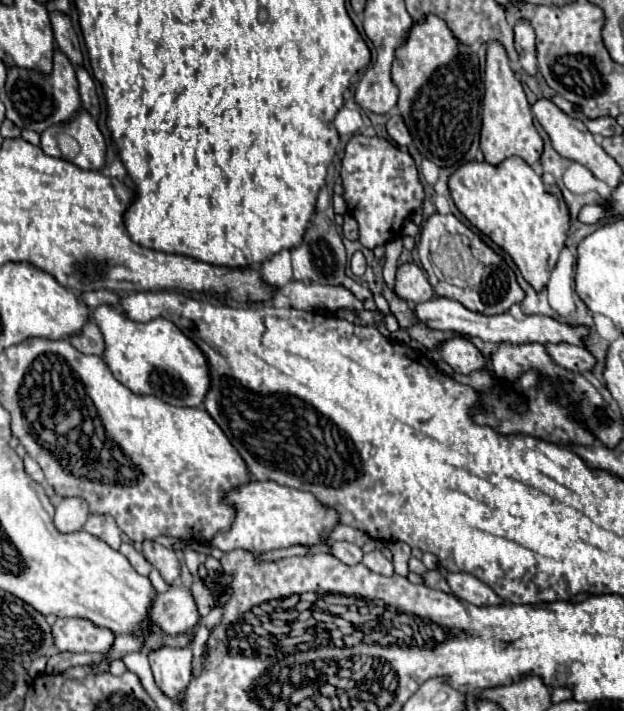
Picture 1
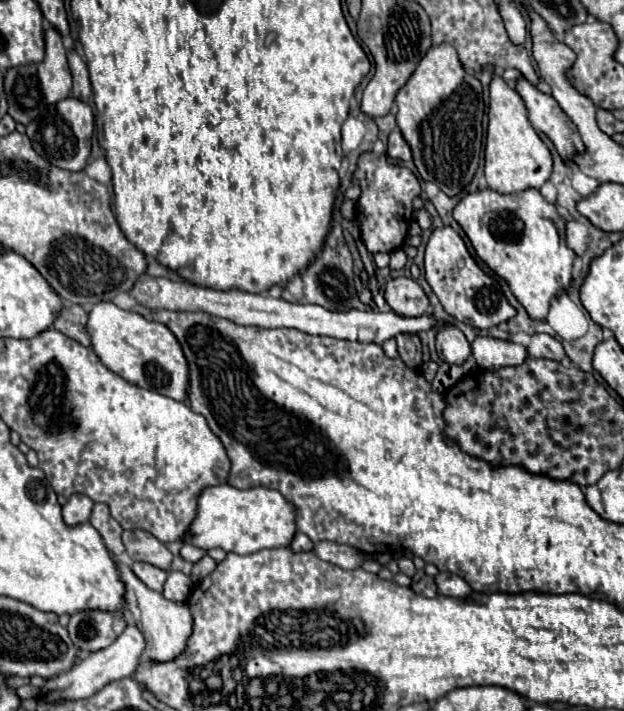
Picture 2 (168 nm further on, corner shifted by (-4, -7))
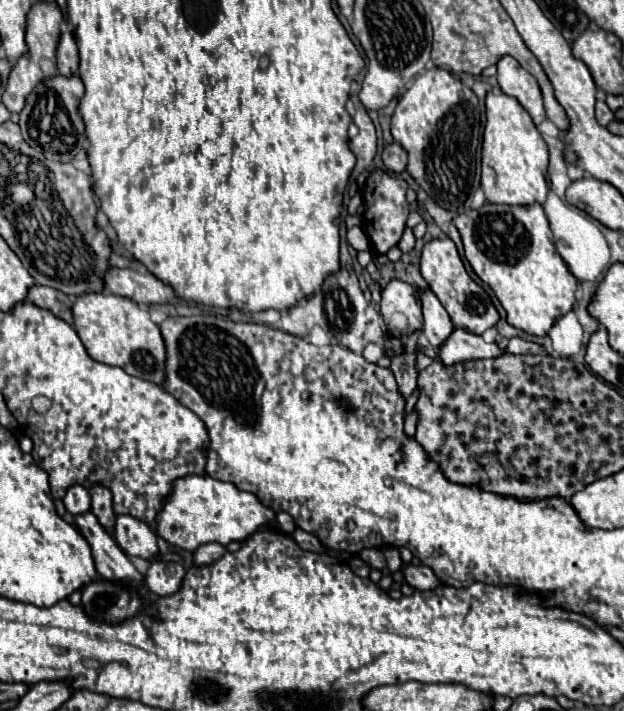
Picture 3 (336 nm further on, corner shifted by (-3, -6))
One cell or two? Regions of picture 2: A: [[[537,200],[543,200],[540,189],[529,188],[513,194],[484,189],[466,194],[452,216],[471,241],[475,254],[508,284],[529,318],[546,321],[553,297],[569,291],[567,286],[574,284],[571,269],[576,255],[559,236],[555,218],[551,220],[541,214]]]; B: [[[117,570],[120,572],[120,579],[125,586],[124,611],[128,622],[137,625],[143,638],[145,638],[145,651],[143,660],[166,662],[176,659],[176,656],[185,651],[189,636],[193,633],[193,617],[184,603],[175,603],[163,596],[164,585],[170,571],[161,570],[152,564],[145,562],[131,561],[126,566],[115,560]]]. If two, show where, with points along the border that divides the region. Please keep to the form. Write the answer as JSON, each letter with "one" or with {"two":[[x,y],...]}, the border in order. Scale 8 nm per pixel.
{"A":"one","B":{"two":[[130,564],[129,567],[132,571],[150,589],[161,593]]}}

